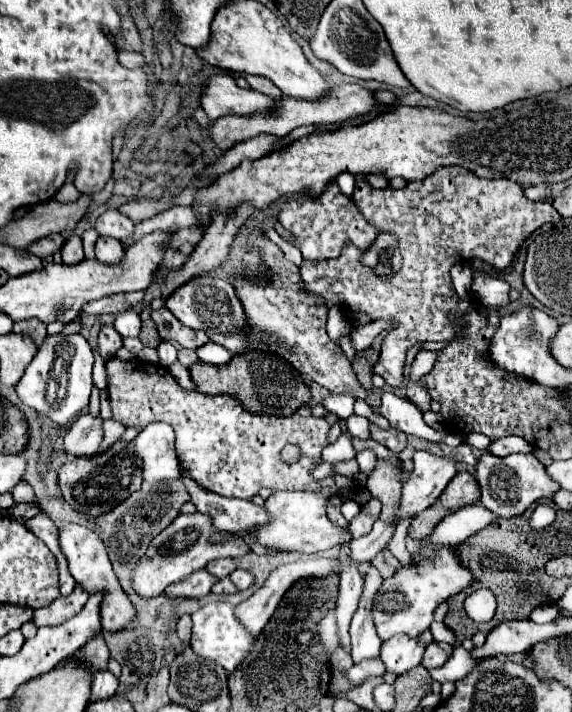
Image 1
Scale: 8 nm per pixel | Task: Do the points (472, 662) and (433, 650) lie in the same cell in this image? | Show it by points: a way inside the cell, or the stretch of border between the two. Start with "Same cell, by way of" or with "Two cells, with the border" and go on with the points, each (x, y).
Two cells, with the border (429, 670), (437, 670), (438, 668), (444, 667), (444, 664), (449, 660), (449, 657)

